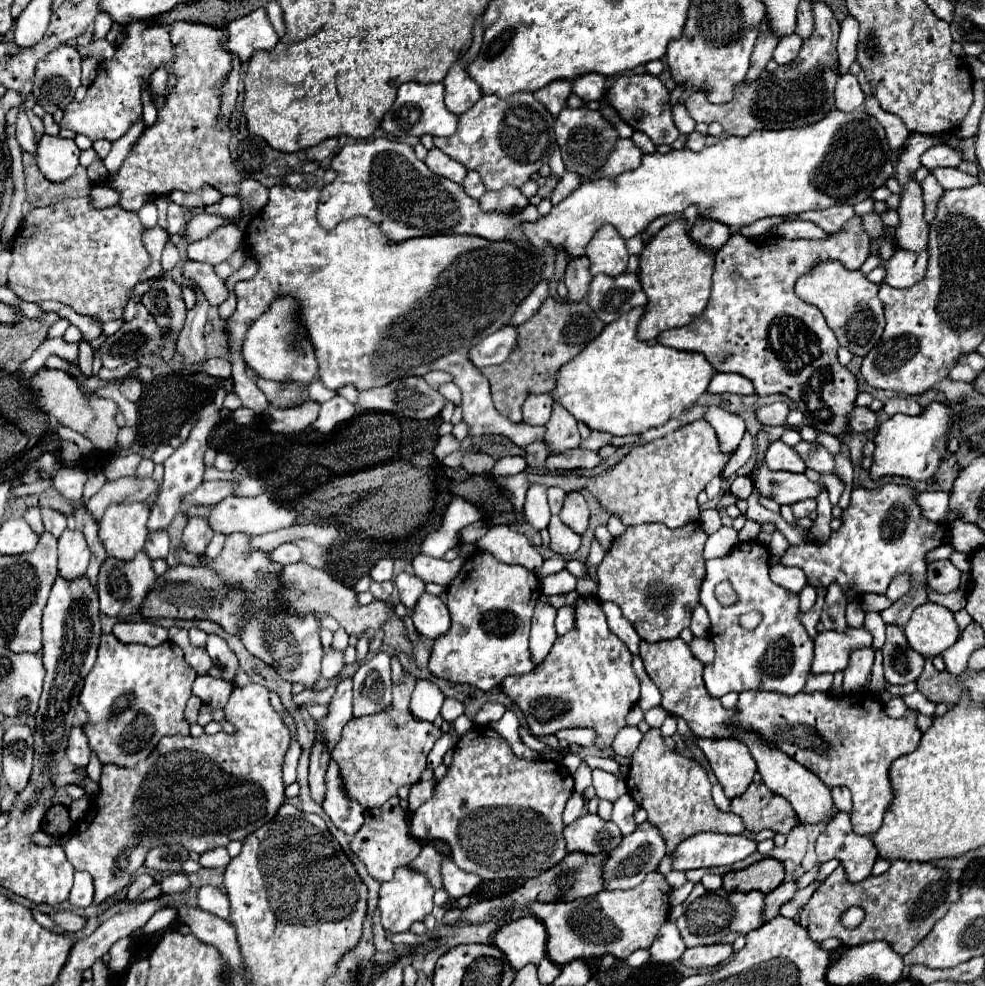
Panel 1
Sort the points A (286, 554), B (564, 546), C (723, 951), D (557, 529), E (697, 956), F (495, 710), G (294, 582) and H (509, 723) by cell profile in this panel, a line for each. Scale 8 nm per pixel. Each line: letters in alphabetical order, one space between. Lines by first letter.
A
B D
C E
F
G
H

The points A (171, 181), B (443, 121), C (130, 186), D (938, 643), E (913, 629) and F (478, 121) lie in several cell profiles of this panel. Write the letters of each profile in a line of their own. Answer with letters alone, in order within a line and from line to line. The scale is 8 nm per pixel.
A C
B
D E
F

